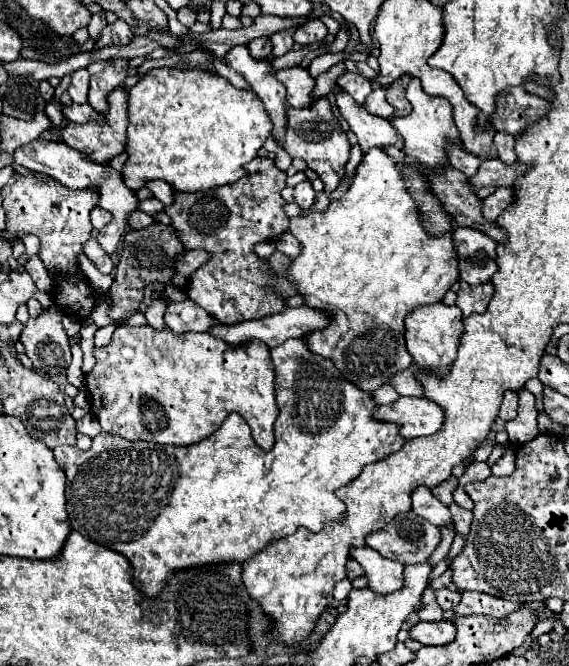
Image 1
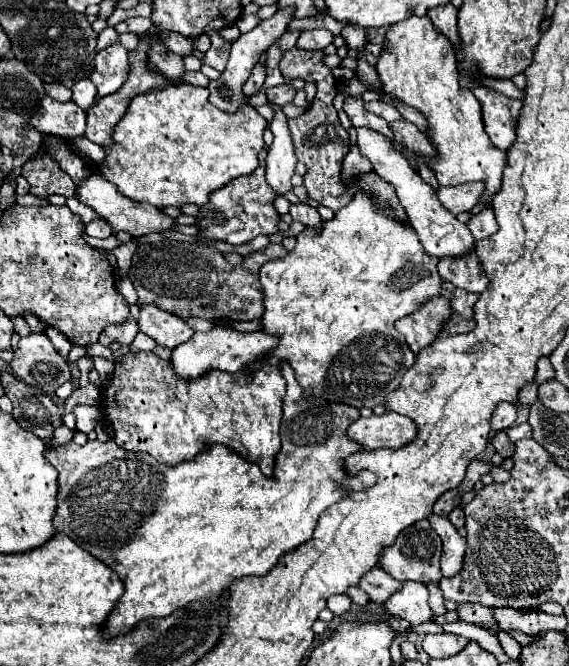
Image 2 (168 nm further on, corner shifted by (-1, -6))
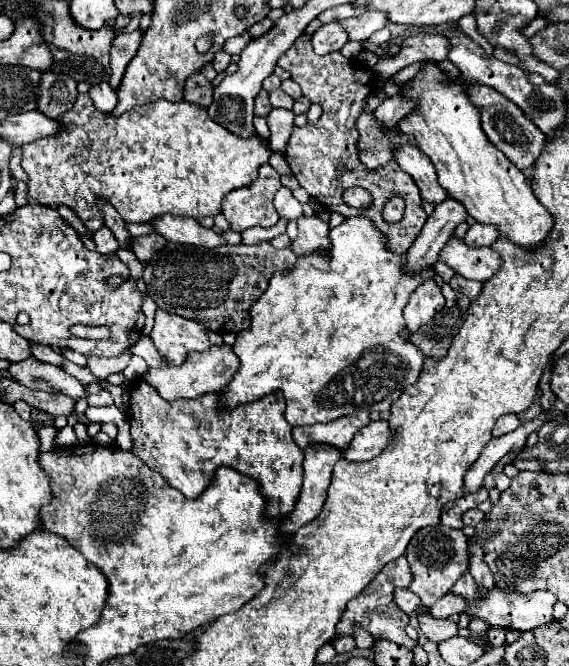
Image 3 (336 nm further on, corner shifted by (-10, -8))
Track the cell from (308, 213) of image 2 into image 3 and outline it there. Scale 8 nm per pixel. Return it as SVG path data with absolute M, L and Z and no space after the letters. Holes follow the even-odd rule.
M317 215L313 217L299 217L299 235L291 243L291 249L297 257L311 255L315 251L329 251L331 241L329 241L329 225L321 221Z

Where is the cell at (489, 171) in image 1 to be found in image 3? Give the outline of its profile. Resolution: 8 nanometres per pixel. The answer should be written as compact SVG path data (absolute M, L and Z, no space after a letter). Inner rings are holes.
M455 199L439 203L433 215L423 225L423 231L417 235L415 243L407 251L405 273L417 275L435 265L439 259L441 247L449 241L455 227L467 219L467 211Z

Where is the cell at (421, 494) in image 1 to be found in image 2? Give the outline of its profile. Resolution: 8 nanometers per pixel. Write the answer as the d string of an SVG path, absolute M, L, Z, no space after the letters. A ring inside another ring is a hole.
M430 515L428 517L432 529L438 533L438 537L442 539L442 573L444 577L452 577L462 569L462 559L464 559L464 551L466 551L466 539L458 535L458 531L454 529L454 525L450 525L448 517L438 517L438 515Z

